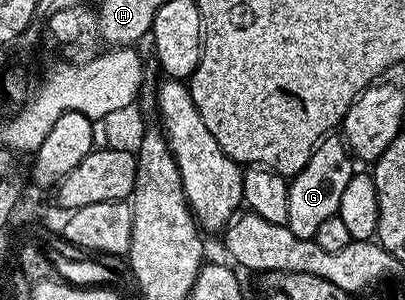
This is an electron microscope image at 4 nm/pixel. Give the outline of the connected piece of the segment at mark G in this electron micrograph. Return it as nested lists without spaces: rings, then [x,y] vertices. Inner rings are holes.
[[[330,134],[314,148],[307,166],[299,170],[289,180],[289,197],[287,198],[287,226],[291,234],[304,240],[312,240],[315,230],[327,218],[337,215],[339,201],[343,199],[343,190],[355,174],[354,157],[345,146],[340,135]]]

